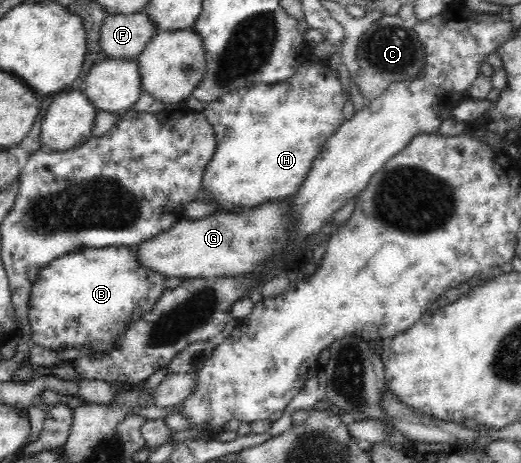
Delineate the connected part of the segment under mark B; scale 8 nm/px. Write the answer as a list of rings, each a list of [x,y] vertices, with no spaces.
[[[132,245],[83,249],[81,252],[56,258],[42,269],[37,280],[31,285],[27,307],[33,343],[48,347],[52,351],[84,346],[86,351],[94,354],[110,352],[120,333],[146,312],[151,312],[158,299],[169,290],[165,285],[168,277],[143,267],[134,253],[137,253],[137,246]]]

